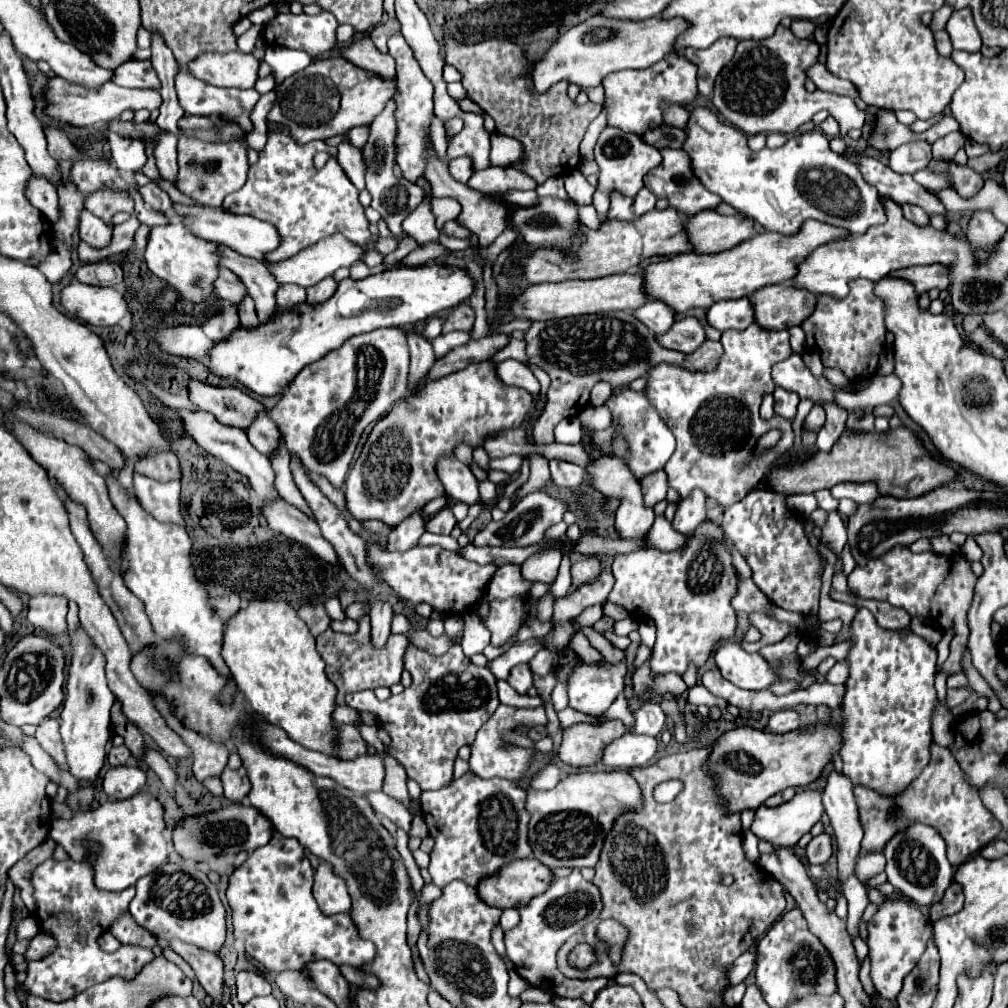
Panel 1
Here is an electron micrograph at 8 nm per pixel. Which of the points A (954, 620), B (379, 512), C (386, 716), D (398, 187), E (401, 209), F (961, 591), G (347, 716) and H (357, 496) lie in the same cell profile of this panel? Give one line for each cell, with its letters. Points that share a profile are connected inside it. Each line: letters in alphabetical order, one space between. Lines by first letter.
A F
B H
C
D E
G

